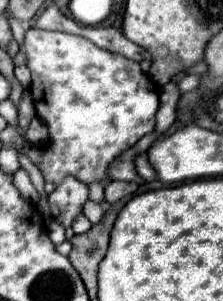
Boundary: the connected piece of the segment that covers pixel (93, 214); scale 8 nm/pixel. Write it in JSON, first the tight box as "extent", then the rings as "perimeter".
{"extent":[84,201,104,225],"perimeter":[[[88,201],[88,205],[84,207],[84,215],[90,219],[90,223],[92,223],[92,225],[98,225],[98,223],[100,223],[100,219],[102,219],[102,215],[104,215],[104,209],[102,209],[100,205],[96,205],[96,203]]]}

